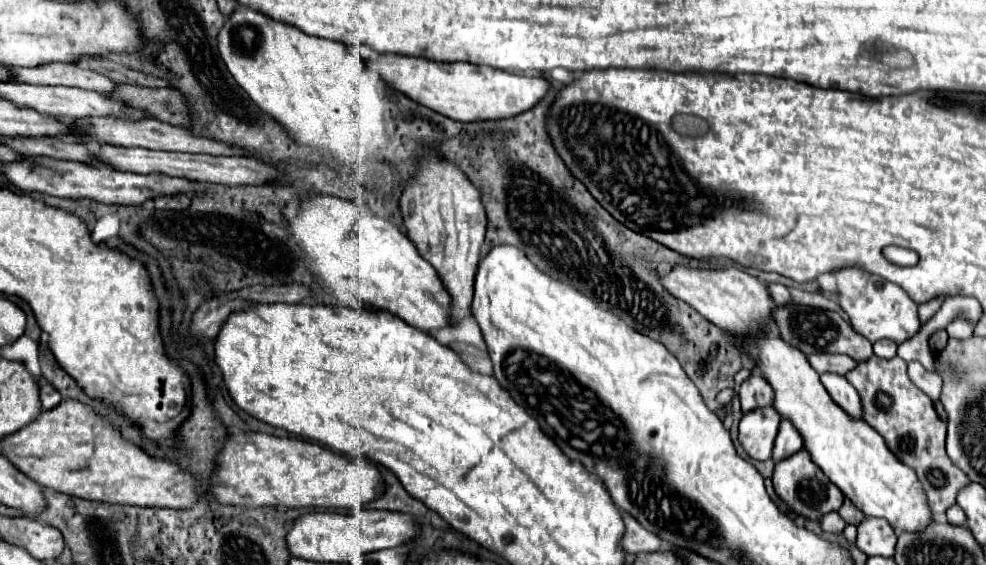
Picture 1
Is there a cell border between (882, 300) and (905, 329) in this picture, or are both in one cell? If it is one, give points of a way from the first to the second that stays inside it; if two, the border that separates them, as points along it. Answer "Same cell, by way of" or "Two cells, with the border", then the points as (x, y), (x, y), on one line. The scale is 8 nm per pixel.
Same cell, by way of (905, 302)

